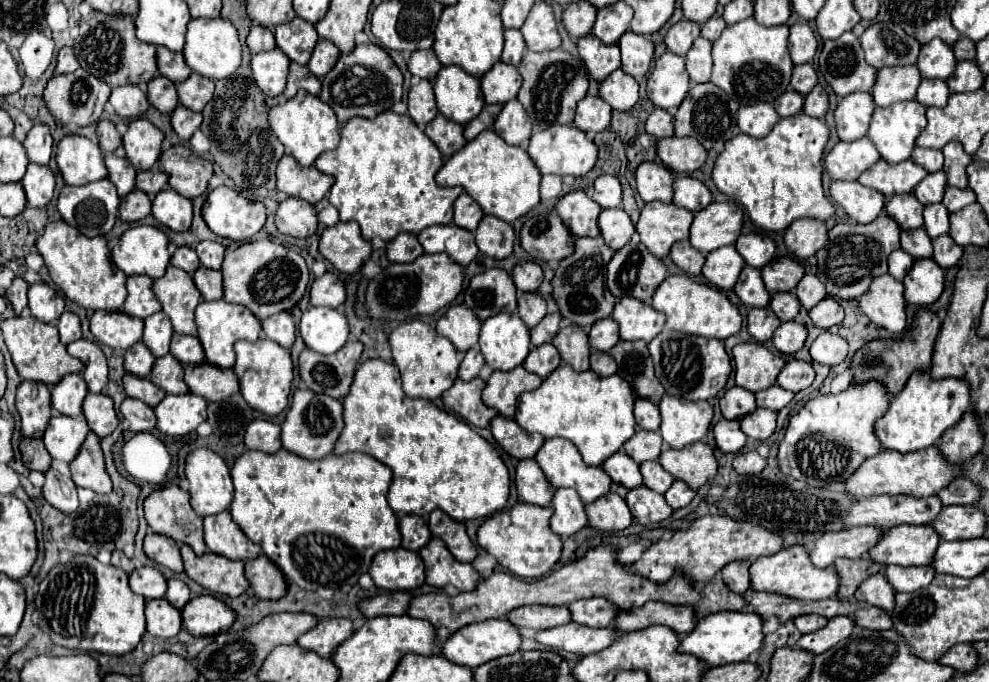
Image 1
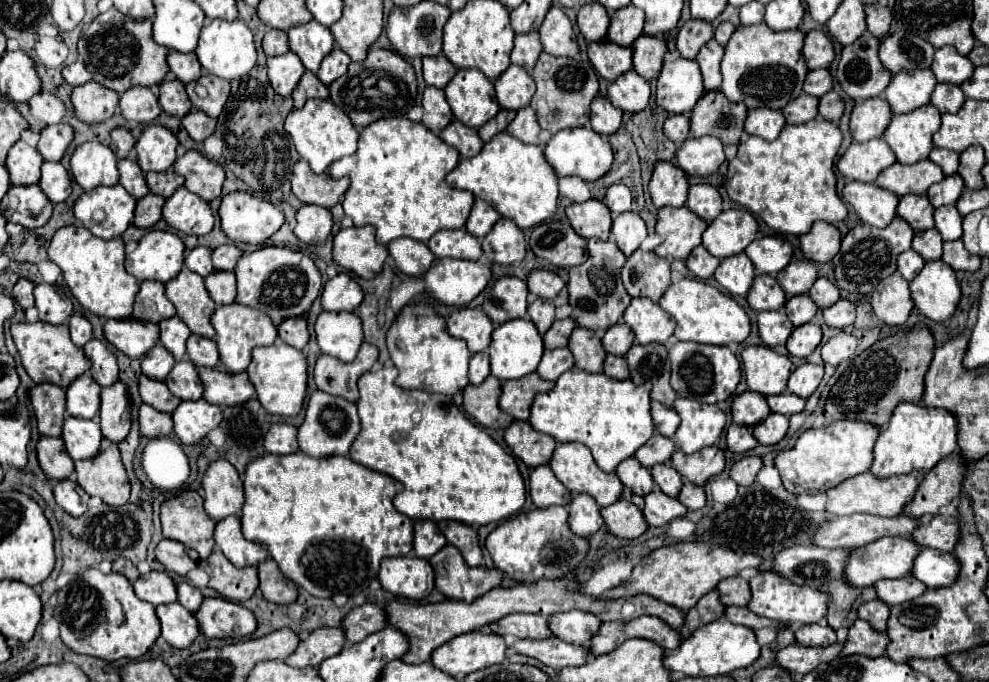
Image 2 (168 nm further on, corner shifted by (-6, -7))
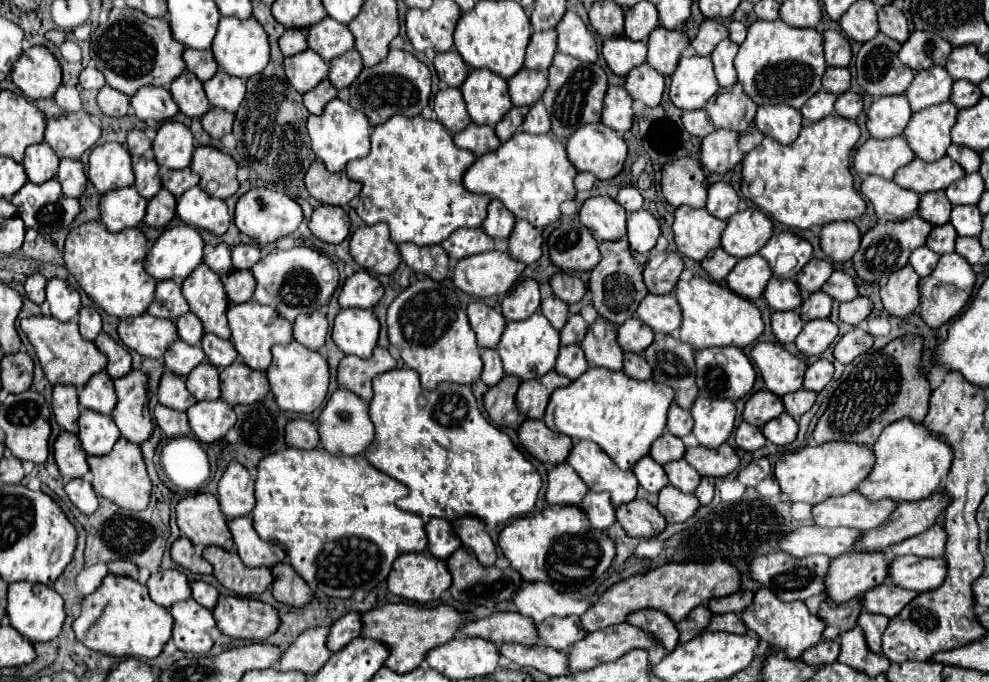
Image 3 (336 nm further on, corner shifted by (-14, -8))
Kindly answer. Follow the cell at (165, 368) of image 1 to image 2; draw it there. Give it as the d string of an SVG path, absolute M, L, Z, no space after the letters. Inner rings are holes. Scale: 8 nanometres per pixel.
M177 362L165 378L165 384L171 394L181 400L199 400L203 396L203 386L199 382L197 368L191 362Z

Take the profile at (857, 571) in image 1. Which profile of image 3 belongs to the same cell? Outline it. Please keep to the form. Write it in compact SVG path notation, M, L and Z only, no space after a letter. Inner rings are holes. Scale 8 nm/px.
M851 599L849 603L841 605L841 607L835 607L835 605L823 601L817 611L817 617L821 617L825 621L823 639L835 641L841 633L853 629L857 625L859 613L861 613L861 599Z

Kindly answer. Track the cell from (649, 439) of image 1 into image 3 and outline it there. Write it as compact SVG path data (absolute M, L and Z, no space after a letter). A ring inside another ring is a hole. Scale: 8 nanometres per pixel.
M665 431L665 433L653 443L649 455L651 455L659 465L665 465L665 463L669 463L667 459L671 459L671 461L681 459L681 457L685 455L685 445L683 445L683 441L681 441L679 437L675 437L673 433Z

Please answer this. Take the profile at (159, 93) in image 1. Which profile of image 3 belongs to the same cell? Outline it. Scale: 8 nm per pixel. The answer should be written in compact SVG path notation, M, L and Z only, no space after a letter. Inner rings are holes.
M183 71L171 83L171 95L173 95L175 103L179 105L179 111L185 113L187 117L201 117L211 107L207 95L203 91L203 83L191 71Z

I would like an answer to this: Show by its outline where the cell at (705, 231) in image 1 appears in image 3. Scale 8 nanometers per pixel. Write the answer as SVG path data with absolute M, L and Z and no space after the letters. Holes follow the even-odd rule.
M749 207L741 213L735 213L727 221L721 247L729 255L737 255L741 259L759 253L759 249L771 239L771 235L773 235L771 219L757 207L753 209Z

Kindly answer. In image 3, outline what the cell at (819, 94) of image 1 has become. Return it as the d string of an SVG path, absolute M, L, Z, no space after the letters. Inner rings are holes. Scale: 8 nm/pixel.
M853 91L839 95L839 99L835 103L835 113L843 115L847 119L857 119L861 111L863 111L863 97L861 95L857 95Z

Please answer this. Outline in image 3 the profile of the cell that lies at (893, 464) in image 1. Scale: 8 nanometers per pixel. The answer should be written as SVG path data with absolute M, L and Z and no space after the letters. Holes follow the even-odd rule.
M851 491L851 495L841 495L815 505L811 513L819 527L853 527L869 531L879 527L891 511L891 503L867 503L863 495L855 495L855 491Z

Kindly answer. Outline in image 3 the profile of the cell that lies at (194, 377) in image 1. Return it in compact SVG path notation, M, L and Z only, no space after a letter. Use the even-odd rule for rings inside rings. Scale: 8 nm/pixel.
M231 363L221 371L221 399L229 405L249 405L269 393L265 371L255 371L245 363Z

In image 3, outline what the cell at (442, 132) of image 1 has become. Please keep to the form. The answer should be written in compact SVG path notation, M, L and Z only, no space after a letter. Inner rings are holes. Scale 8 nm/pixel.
M471 123L461 133L453 135L453 141L455 141L457 147L473 151L475 157L481 157L481 155L485 155L489 151L495 151L501 145L501 141L497 139L493 127L489 127L489 125L475 125L475 123Z

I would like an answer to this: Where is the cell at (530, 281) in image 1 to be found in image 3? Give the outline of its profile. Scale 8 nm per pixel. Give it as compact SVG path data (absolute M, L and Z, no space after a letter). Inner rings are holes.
M557 273L551 279L551 287L555 297L563 299L565 303L577 303L589 291L587 285L573 273Z

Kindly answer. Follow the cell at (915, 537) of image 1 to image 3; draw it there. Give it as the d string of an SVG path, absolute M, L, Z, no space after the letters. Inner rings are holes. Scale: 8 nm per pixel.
M845 553L831 561L825 577L825 593L833 605L841 605L885 579L887 559L883 553Z

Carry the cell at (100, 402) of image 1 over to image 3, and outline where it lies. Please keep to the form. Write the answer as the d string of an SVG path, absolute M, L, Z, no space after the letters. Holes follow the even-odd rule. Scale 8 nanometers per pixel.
M133 369L123 379L114 381L117 405L113 413L121 435L131 443L143 443L153 435L153 417L147 409L147 373Z

